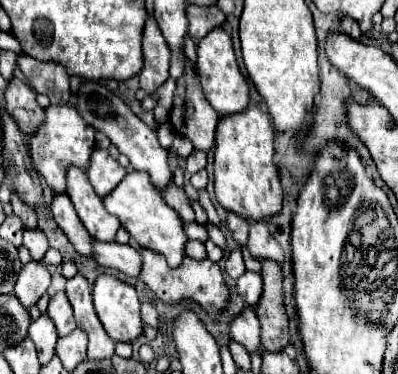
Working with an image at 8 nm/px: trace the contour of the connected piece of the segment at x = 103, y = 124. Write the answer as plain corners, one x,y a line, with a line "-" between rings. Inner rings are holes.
83,81
79,93
77,93
77,109
81,113
81,117
95,127
97,131
103,131
111,143
129,157
131,165
135,171
143,171
149,175
153,187
157,191
165,191
167,185
173,181
173,173
169,169
167,163
167,151
159,145
157,141
157,131
153,131
151,127
147,127
131,109
125,101
121,101
115,93
111,93
105,85
99,85
95,81

